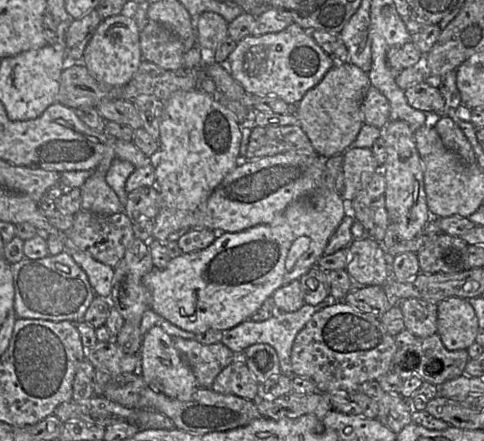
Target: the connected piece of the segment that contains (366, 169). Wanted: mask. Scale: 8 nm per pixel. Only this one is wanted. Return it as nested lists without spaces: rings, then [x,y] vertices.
[[[349,147],[343,153],[344,189],[343,200],[353,200],[356,195],[369,183],[372,175],[380,171],[370,148]]]

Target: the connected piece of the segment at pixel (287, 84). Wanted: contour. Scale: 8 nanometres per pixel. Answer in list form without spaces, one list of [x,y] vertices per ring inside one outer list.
[[[293,22],[277,33],[244,37],[236,43],[226,61],[233,79],[249,95],[275,96],[292,105],[297,105],[305,93],[316,86],[335,65],[310,32]]]

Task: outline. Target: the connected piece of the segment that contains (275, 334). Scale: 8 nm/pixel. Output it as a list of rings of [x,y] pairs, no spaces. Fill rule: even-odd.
[[[329,296],[328,299],[319,303],[318,305],[309,305],[305,303],[299,310],[295,312],[279,311],[276,307],[276,310],[271,312],[272,315],[265,321],[256,322],[248,319],[229,330],[224,330],[221,342],[233,352],[244,351],[247,347],[253,344],[266,343],[276,351],[280,362],[281,373],[285,374],[286,376],[293,377],[291,351],[295,337],[316,312],[336,303],[336,301],[336,299]]]

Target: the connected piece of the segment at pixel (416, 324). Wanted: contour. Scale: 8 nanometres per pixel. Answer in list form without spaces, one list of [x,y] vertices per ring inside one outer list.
[[[401,299],[396,304],[402,311],[405,327],[417,338],[437,333],[438,307],[422,299]]]

